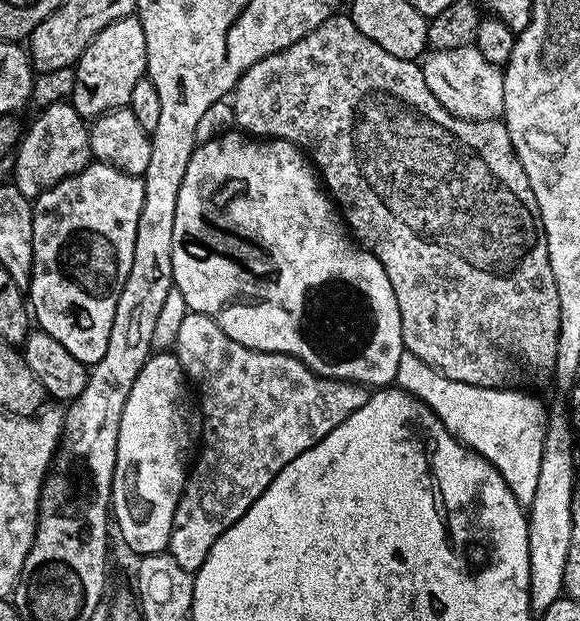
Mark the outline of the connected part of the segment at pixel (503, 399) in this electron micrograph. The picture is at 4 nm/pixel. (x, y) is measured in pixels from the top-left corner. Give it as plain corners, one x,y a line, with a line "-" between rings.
404,353
399,360
396,385
427,403
431,412
464,446
481,454
507,480
518,502
529,504
535,496
542,463
547,406
514,388
472,386
444,378
419,356

